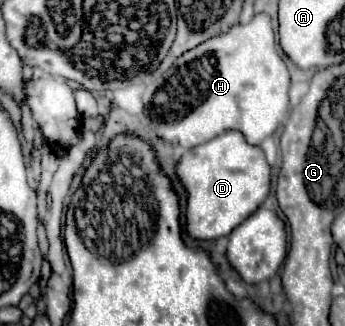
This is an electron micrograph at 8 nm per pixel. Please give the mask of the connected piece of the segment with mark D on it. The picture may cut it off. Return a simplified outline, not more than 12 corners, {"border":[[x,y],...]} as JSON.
{"border":[[227,131],[187,151],[185,229],[227,237],[269,195],[259,147]]}

